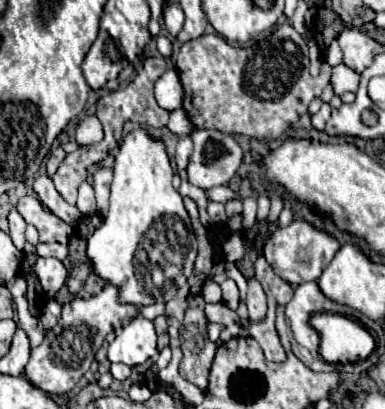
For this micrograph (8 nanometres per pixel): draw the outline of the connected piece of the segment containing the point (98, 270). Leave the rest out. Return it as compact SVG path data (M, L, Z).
M135 129L125 137L119 155L115 157L113 171L115 179L111 183L109 213L101 227L97 227L89 237L87 259L91 261L95 275L119 289L119 303L133 303L143 307L143 285L139 285L133 267L133 257L141 237L163 215L179 215L183 221L189 221L190 217L183 207L181 195L171 185L173 169L165 147L161 141L151 139L147 131Z

